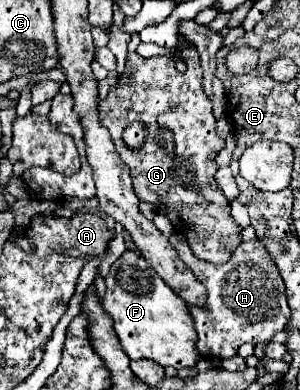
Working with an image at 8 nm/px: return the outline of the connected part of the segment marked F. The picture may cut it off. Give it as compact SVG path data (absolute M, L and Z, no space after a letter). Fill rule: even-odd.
M126 250L110 268L106 276L106 296L102 300L102 308L112 318L112 328L122 344L122 350L132 360L154 360L160 366L172 366L176 370L194 368L202 358L198 350L194 350L196 334L194 320L190 318L190 310L180 296L148 266L142 254Z

